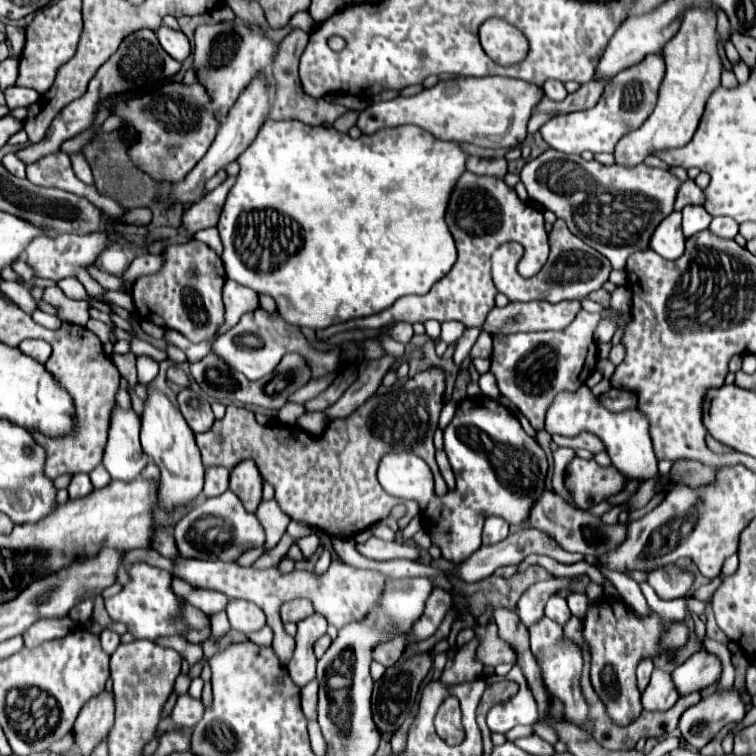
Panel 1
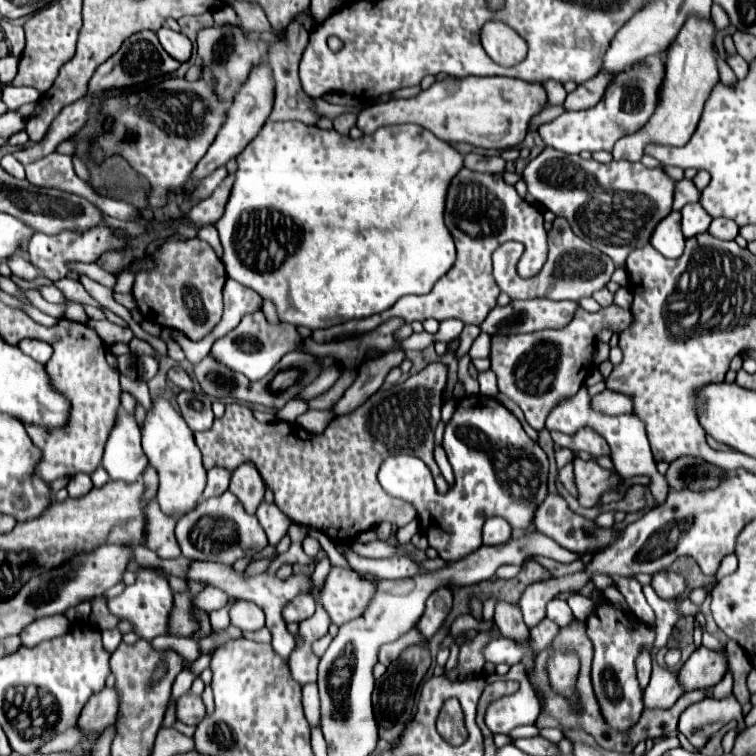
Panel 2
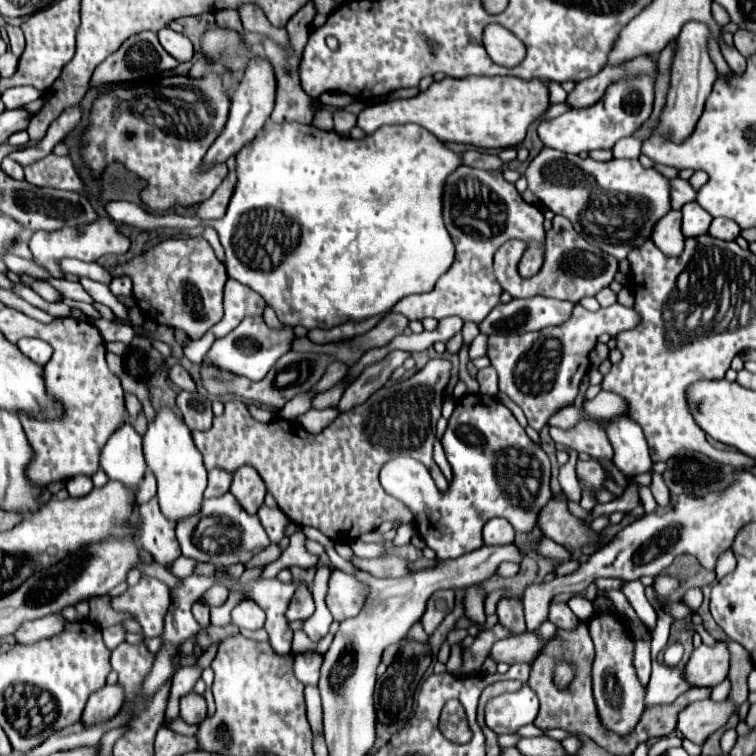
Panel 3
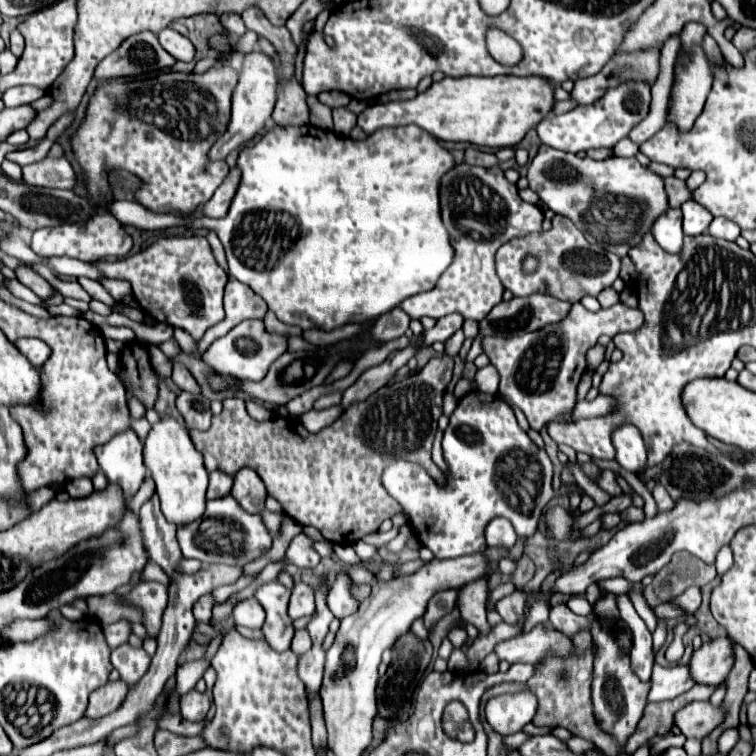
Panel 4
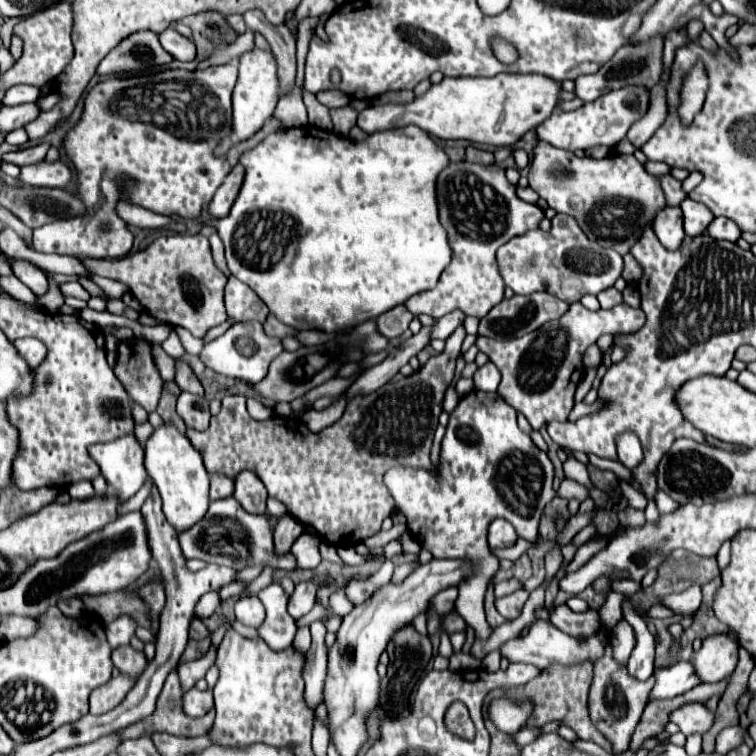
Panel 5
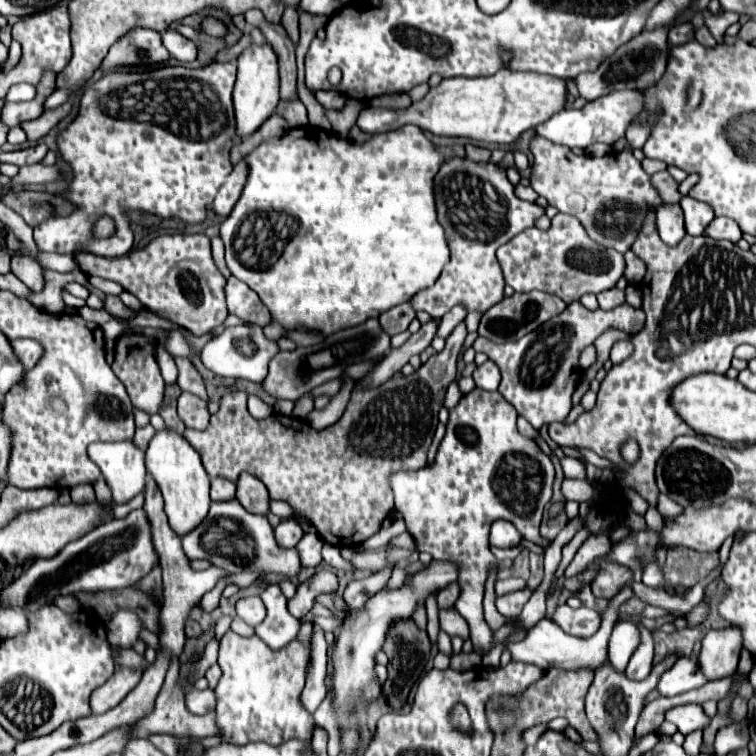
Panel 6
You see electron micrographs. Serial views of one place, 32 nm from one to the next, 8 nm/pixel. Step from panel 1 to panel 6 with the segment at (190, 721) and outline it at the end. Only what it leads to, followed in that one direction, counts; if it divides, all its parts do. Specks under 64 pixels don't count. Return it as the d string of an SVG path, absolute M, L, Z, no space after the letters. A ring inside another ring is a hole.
M190 688L188 694L186 694L186 708L188 712L196 714L196 716L202 716L210 710L214 710L216 706L216 698L214 698L214 692L208 688L208 690L196 690L196 688Z

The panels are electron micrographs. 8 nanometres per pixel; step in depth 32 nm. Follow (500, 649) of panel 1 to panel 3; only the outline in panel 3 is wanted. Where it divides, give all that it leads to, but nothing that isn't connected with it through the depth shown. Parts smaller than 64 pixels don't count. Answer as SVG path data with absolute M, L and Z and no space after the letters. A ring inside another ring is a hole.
M526 632L518 638L504 638L492 644L488 658L494 662L506 662L506 664L518 664L518 662L534 662L538 652L542 650L542 642L536 638L534 632Z

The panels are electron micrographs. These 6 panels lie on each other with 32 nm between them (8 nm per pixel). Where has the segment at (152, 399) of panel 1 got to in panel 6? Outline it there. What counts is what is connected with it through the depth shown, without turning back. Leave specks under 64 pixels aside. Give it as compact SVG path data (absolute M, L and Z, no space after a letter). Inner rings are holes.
M172 428L158 430L146 450L146 470L156 480L164 496L164 512L178 536L190 532L196 524L200 524L200 520L204 520L210 506L210 478L202 466L200 454L194 452L182 434Z

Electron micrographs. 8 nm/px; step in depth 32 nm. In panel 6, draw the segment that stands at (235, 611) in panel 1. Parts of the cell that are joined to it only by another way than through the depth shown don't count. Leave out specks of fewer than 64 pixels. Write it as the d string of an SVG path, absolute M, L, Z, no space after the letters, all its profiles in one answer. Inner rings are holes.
M250 596L250 598L242 598L236 602L236 614L250 626L258 626L264 616L266 616L266 608L262 604L262 600L258 596Z

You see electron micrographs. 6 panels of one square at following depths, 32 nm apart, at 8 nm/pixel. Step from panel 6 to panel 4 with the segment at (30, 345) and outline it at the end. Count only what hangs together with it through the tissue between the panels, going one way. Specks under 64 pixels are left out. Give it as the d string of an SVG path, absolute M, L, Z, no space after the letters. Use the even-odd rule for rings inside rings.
M20 338L16 340L16 348L36 366L42 366L50 358L50 346L38 338Z

